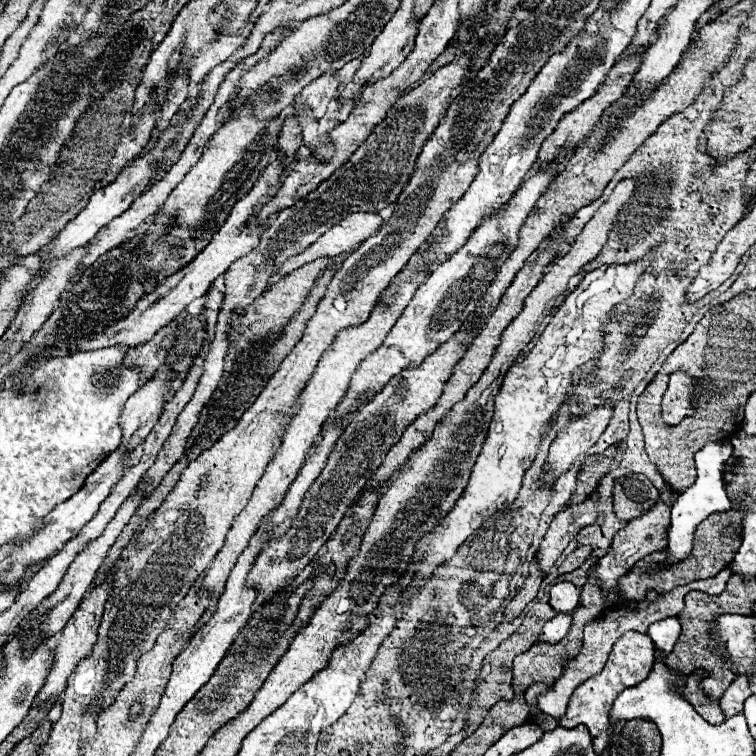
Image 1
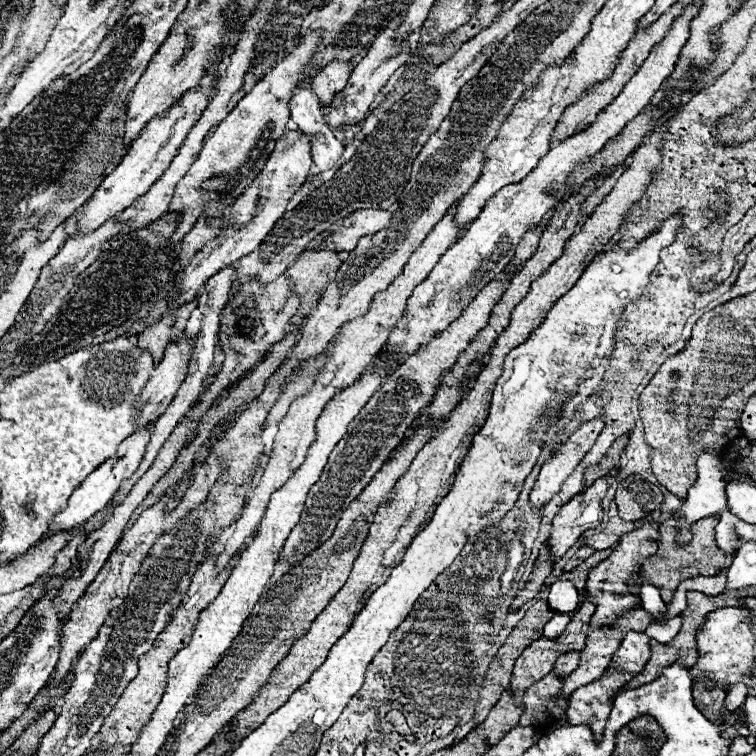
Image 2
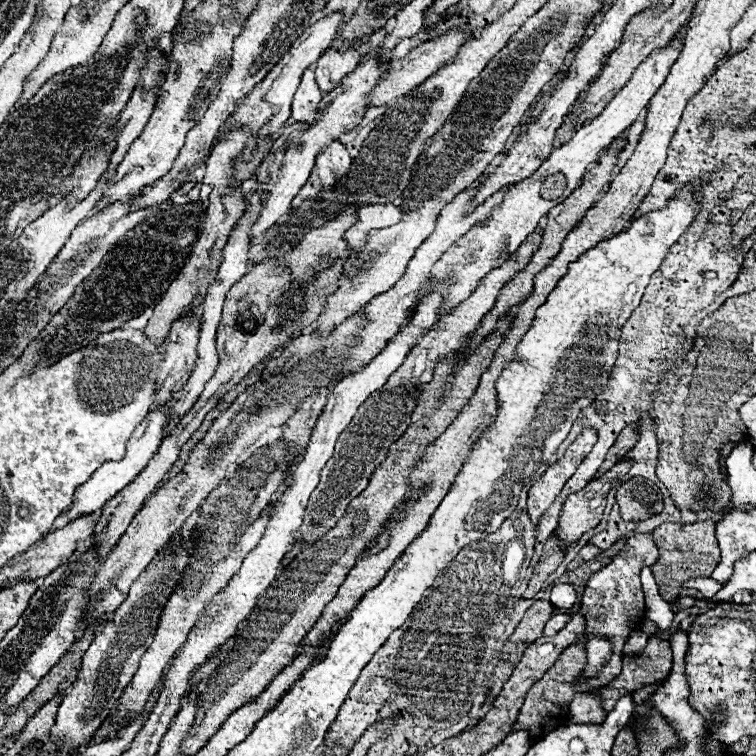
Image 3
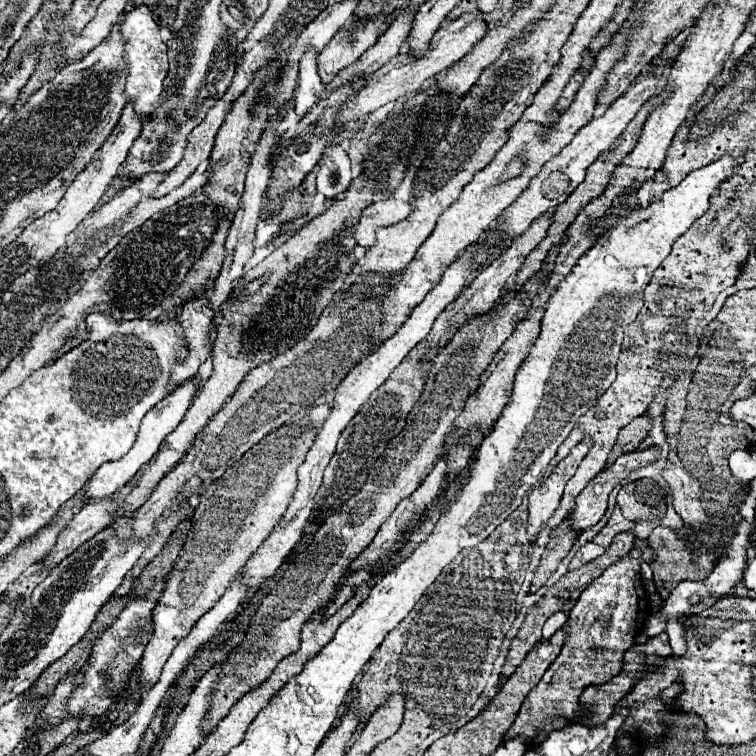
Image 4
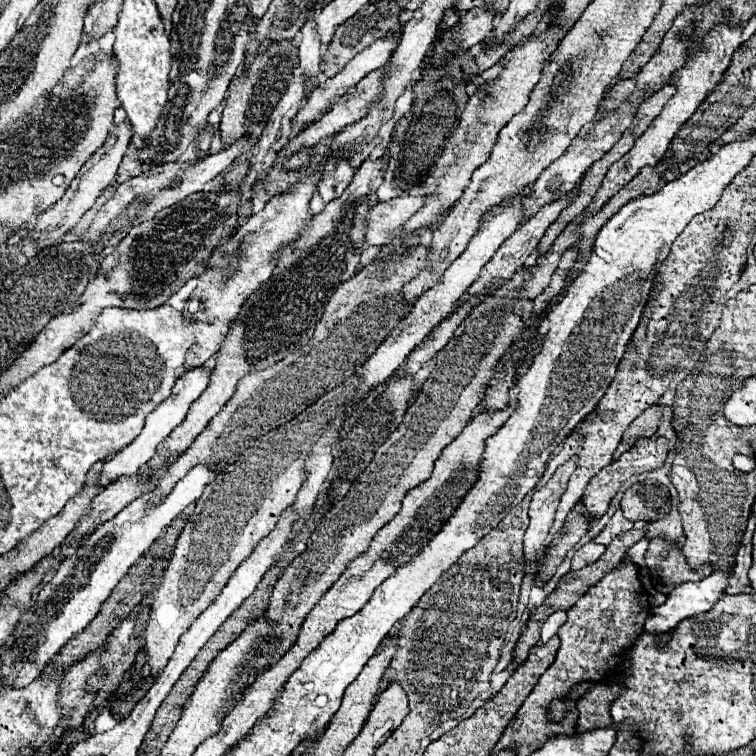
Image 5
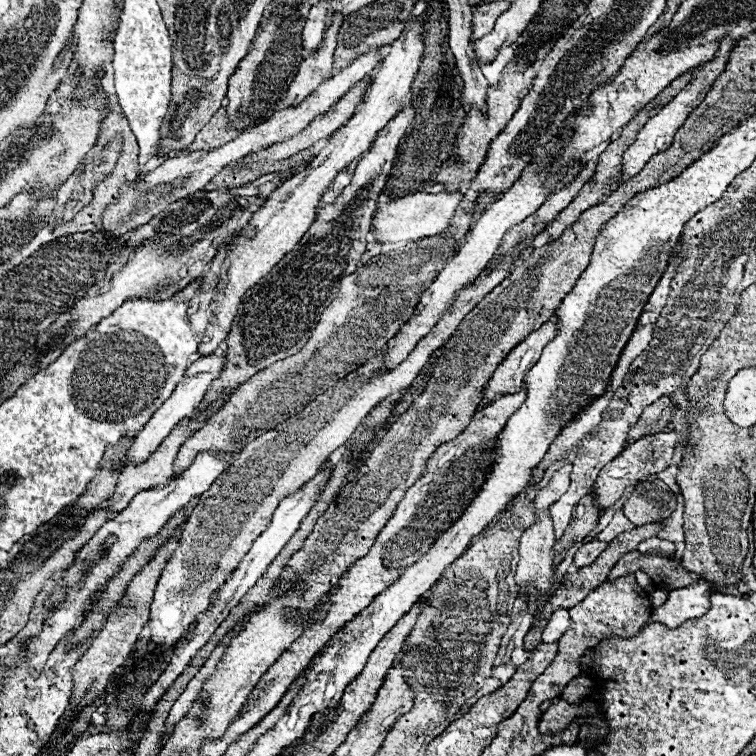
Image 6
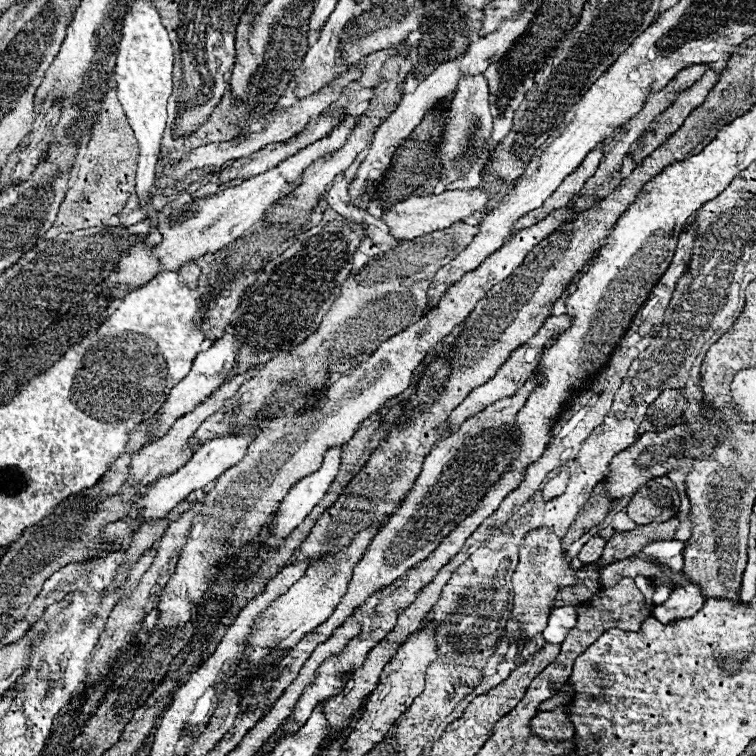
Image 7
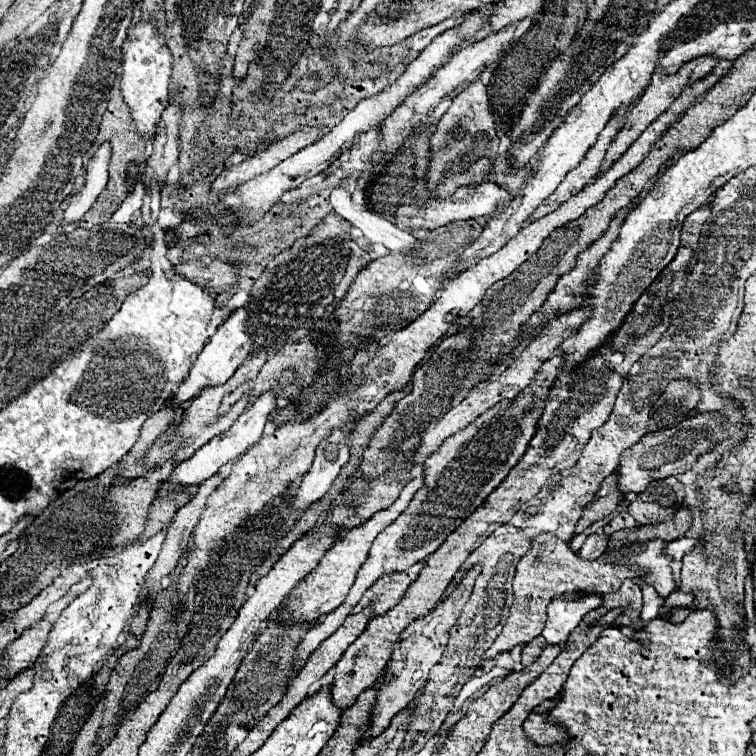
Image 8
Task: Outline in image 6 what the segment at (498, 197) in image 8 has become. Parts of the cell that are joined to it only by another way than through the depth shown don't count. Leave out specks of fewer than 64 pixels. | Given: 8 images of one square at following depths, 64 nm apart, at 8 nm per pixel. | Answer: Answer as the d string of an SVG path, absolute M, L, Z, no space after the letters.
M440 192L440 194L408 194L394 202L384 204L374 216L374 238L376 242L416 242L426 236L436 236L444 232L462 202L460 192Z

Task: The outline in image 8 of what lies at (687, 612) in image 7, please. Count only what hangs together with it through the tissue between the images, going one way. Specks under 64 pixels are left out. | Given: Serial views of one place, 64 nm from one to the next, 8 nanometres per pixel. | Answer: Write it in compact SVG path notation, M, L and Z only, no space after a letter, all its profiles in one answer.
M674 590L674 592L666 598L666 602L664 602L664 606L662 606L662 616L666 618L668 612L670 612L674 606L690 606L692 602L694 602L694 596L692 596L690 592Z

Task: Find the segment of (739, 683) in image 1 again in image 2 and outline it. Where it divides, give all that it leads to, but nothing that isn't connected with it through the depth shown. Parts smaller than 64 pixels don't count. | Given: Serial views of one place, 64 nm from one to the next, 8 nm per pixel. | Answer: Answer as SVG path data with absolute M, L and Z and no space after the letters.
M738 684L738 686L734 686L728 692L728 696L726 696L726 708L730 712L734 712L736 708L740 708L744 704L744 700L746 700L746 686L744 684Z

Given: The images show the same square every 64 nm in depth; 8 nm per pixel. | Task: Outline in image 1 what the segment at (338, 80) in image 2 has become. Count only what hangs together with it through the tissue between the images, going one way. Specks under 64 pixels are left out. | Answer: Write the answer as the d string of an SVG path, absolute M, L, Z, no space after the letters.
M326 72L318 80L312 80L296 98L298 104L308 104L316 112L316 116L324 116L328 102L336 96L340 82L336 80L338 72Z

